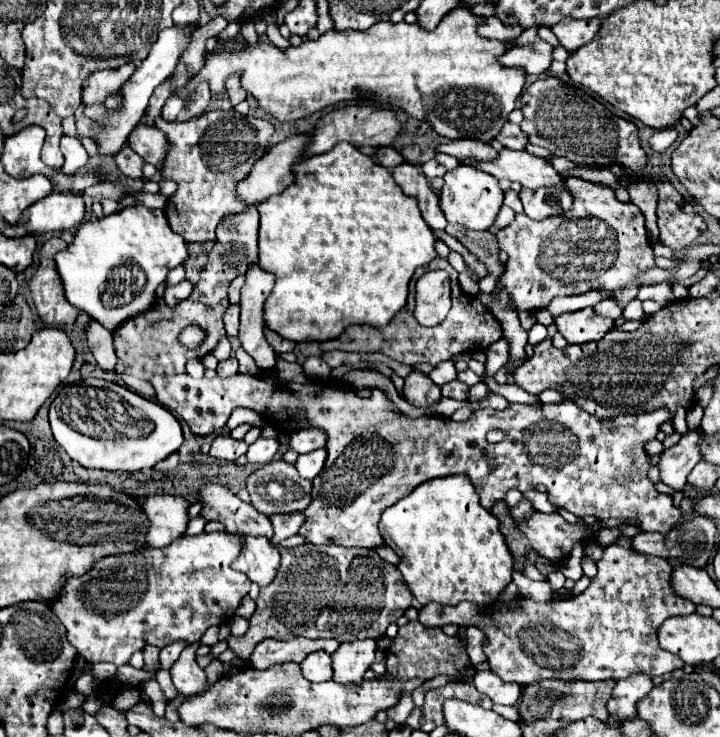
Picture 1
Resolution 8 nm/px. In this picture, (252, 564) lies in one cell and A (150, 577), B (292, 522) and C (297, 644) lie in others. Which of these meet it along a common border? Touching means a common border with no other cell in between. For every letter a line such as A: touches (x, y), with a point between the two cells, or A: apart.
A: touches (235, 559)
B: touches (271, 542)
C: apart

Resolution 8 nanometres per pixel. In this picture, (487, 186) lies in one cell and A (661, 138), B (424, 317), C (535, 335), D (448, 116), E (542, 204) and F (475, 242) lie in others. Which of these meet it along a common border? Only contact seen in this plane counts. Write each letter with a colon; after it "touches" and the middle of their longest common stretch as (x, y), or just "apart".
A: apart
B: apart
C: apart
D: apart
E: apart
F: touches (467, 227)

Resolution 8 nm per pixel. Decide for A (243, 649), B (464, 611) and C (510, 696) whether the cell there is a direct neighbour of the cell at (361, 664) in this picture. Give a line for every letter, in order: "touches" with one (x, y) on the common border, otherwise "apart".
A: touches (358, 639)
B: apart
C: apart

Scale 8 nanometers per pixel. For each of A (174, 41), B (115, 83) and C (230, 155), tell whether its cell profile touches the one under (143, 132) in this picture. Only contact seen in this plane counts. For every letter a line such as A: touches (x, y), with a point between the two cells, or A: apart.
A: touches (130, 133)
B: apart
C: touches (166, 137)

